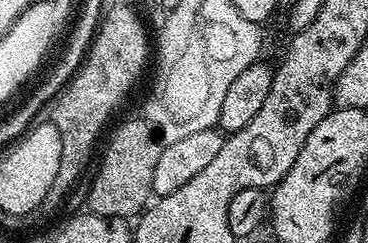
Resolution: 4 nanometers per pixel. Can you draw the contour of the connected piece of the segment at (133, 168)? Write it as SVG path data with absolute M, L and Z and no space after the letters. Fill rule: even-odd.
M142 116L120 123L114 135L108 138L105 139L106 151L102 154L102 163L90 182L90 195L86 198L90 206L87 207L89 213L99 214L101 218L130 220L130 217L133 219L141 215L151 201L154 194L152 175L156 169L156 160L160 160L163 143L155 127Z

